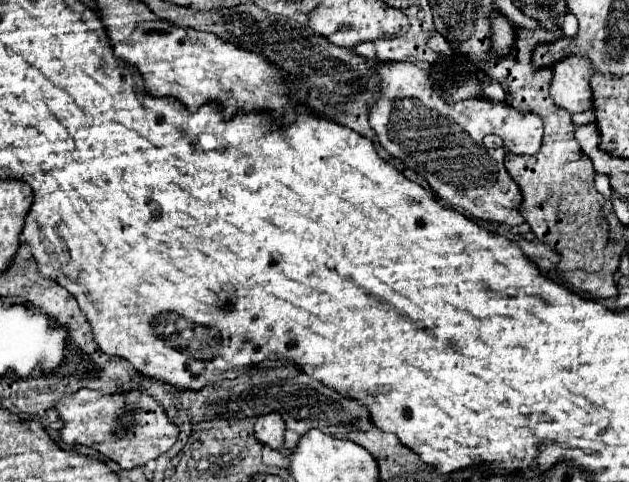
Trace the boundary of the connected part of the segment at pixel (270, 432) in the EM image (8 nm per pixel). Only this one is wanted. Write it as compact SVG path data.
M278 411L258 417L258 421L254 425L254 433L256 433L258 441L272 447L272 449L282 449L282 445L284 445L284 429L286 429L286 425L284 425Z

